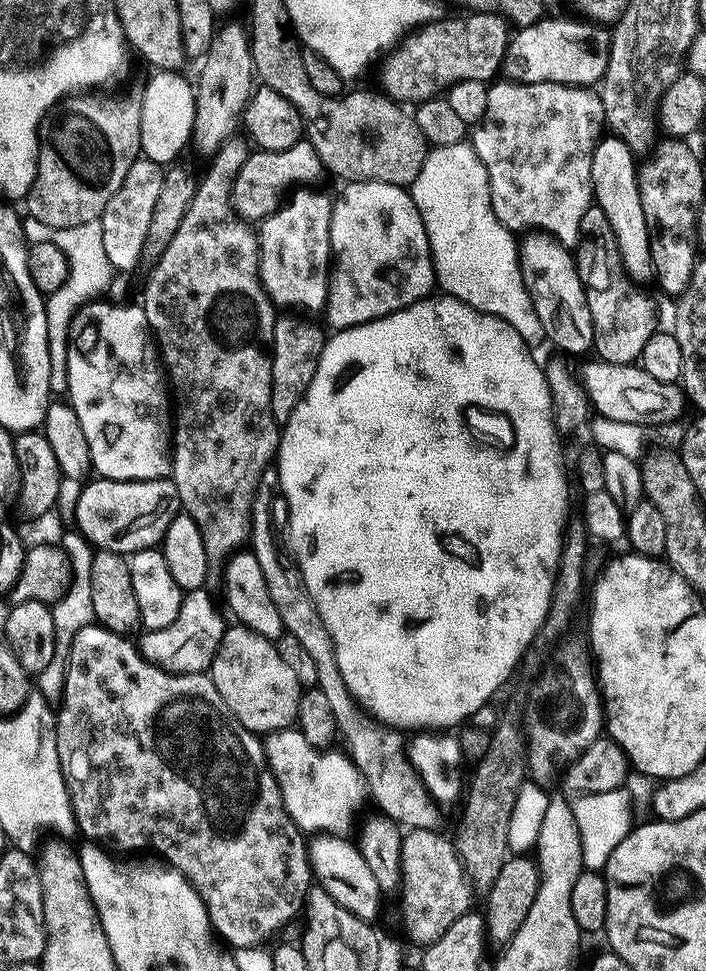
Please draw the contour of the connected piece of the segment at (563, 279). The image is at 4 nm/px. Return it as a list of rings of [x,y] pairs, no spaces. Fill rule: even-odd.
[[[532,230],[527,233],[524,241],[518,244],[518,263],[520,265],[520,278],[524,281],[528,291],[531,311],[536,311],[536,320],[544,327],[544,332],[557,344],[563,353],[584,352],[592,348],[592,319],[590,318],[590,306],[586,302],[584,283],[580,281],[580,275],[576,269],[576,261],[573,253],[565,245],[561,244],[554,236],[546,232]]]

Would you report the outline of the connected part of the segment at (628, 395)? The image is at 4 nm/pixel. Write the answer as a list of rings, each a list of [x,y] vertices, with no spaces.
[[[593,359],[593,364],[588,364],[582,372],[584,392],[588,395],[588,403],[599,415],[607,420],[644,426],[647,420],[657,420],[664,424],[672,420],[686,405],[686,392],[679,383],[659,381],[650,378],[646,370],[642,370],[635,363],[611,364],[605,360]]]

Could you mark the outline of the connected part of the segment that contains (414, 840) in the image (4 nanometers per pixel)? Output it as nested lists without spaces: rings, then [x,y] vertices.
[[[414,828],[403,833],[400,842],[400,912],[404,915],[404,932],[419,946],[432,944],[452,923],[469,911],[470,898],[473,899],[473,891],[470,889],[470,883],[465,876],[464,868],[457,856],[453,841],[444,836],[439,836],[439,831],[430,828]]]

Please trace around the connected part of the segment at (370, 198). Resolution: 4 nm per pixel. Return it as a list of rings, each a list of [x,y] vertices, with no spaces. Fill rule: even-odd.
[[[362,180],[352,182],[340,197],[335,197],[332,206],[332,217],[330,218],[330,246],[332,247],[331,268],[328,278],[328,303],[326,313],[328,320],[333,324],[333,329],[352,328],[356,324],[369,324],[371,320],[378,320],[381,316],[388,316],[399,308],[407,308],[416,300],[422,300],[433,291],[436,284],[436,272],[432,269],[432,252],[428,249],[428,235],[426,226],[418,214],[418,210],[412,201],[412,193],[407,187],[398,184],[387,184],[386,182],[374,182],[373,180]]]

